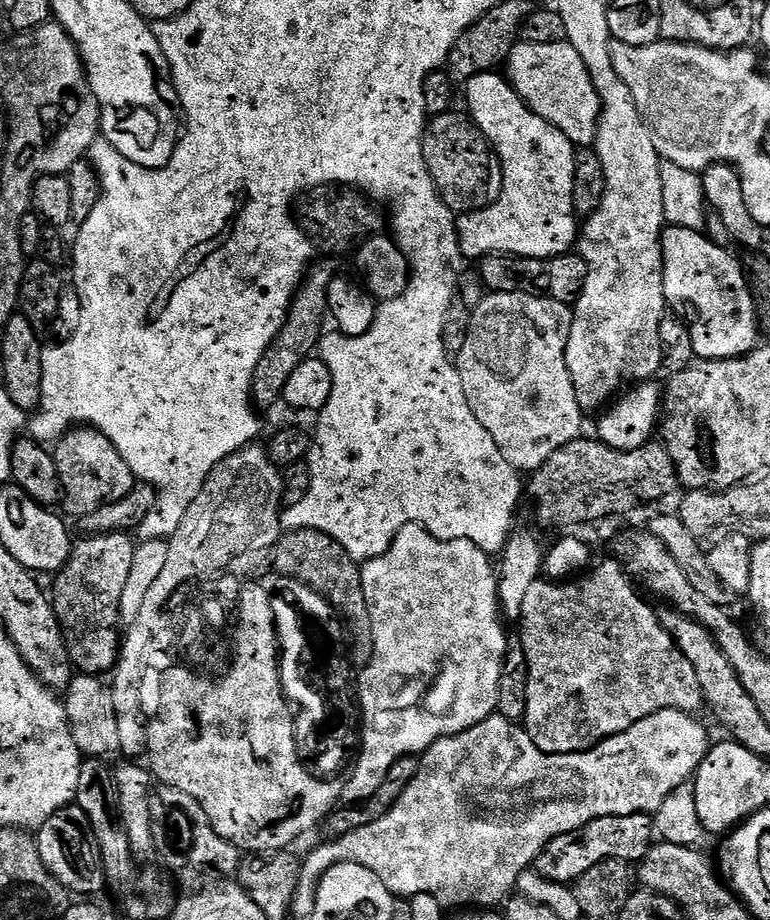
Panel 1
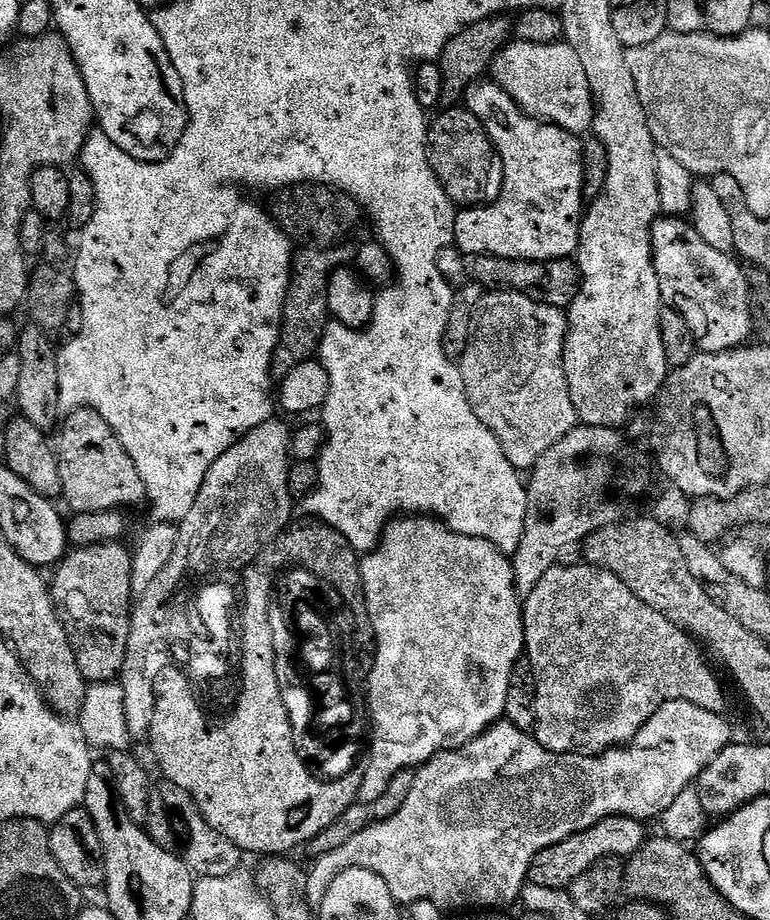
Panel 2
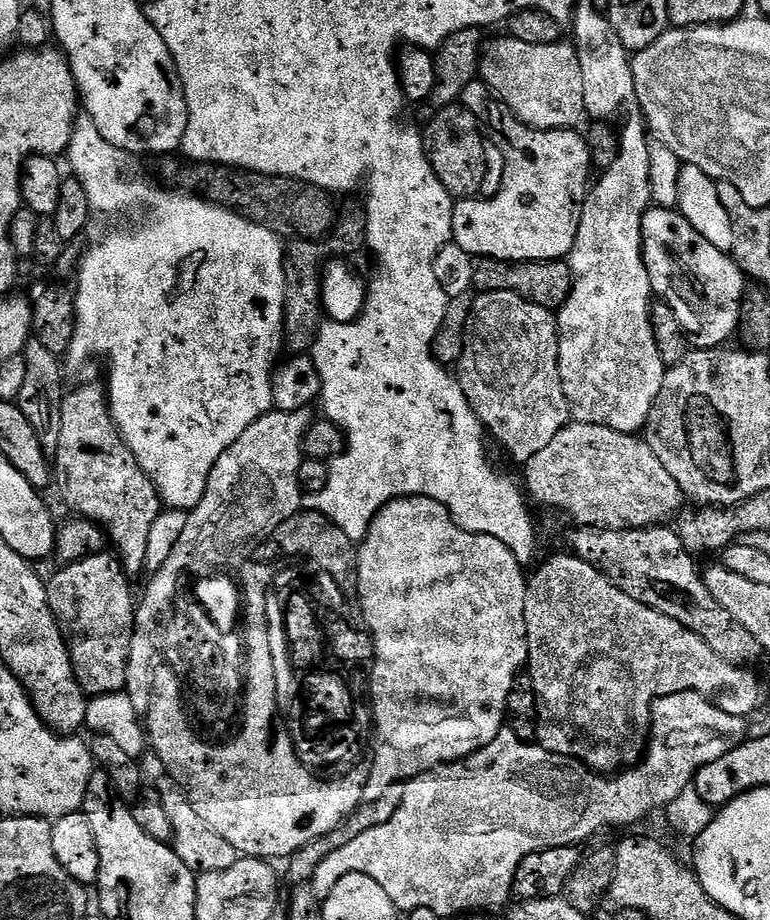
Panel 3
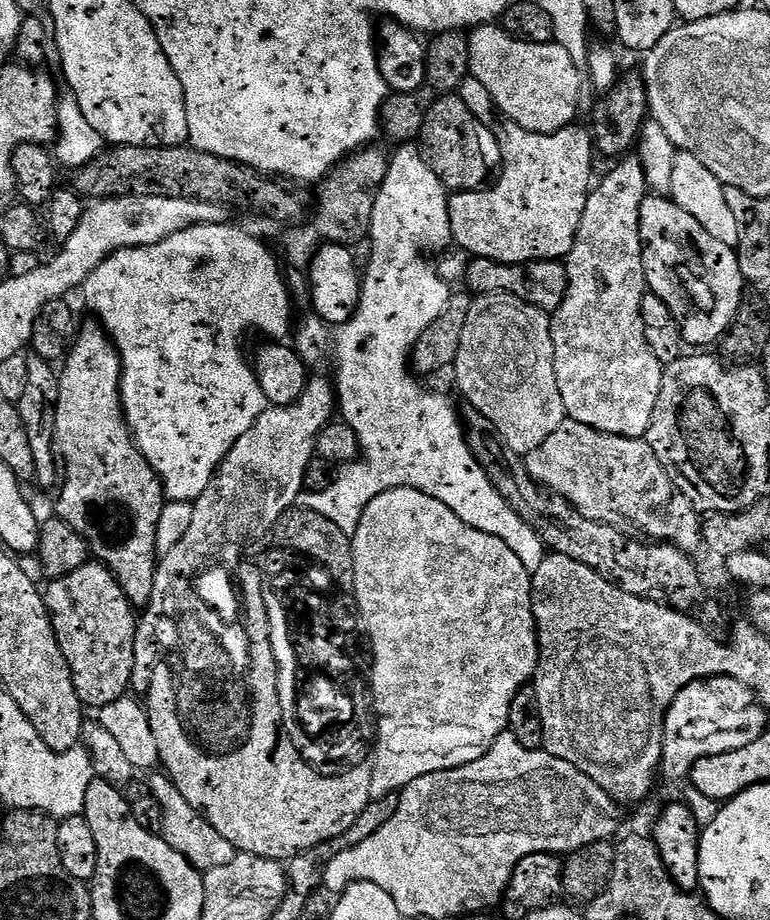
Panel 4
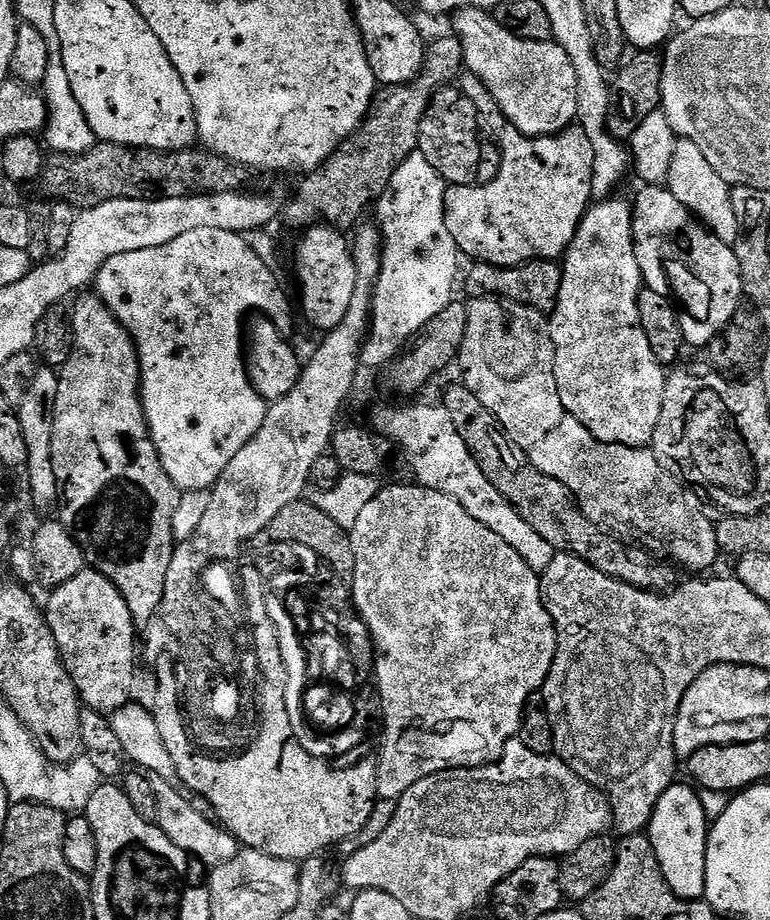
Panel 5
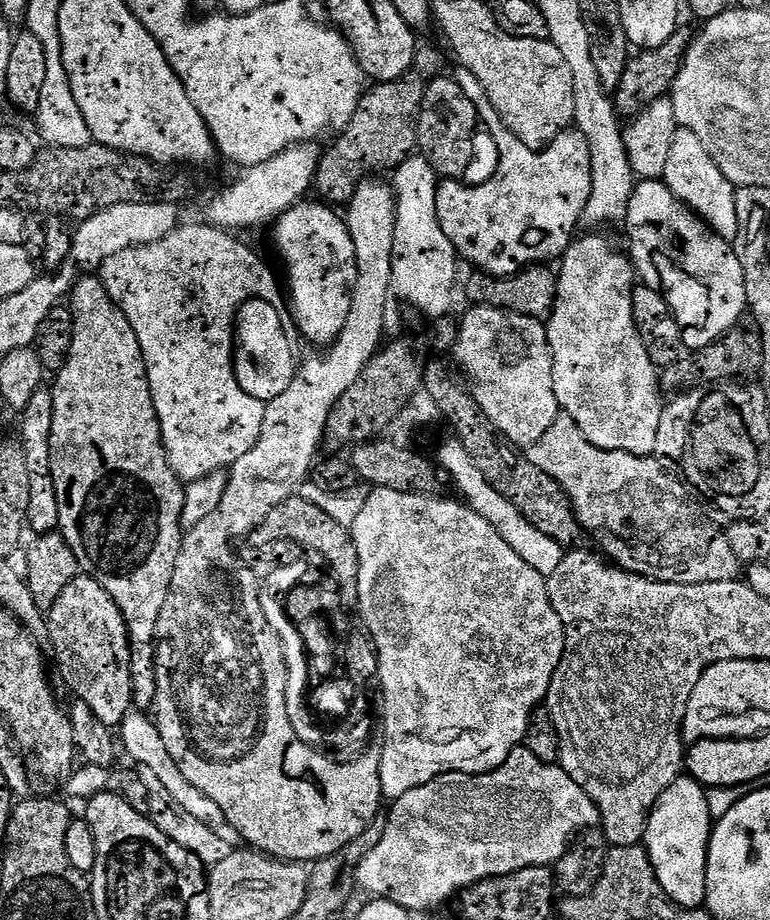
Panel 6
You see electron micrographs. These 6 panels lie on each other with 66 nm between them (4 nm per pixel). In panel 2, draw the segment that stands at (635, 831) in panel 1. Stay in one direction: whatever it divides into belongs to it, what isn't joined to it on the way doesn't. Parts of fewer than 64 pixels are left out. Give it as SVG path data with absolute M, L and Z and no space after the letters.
M611 816L600 820L594 826L590 826L590 830L582 830L538 853L528 868L528 880L538 886L566 890L572 885L574 878L578 878L582 870L590 870L594 862L607 856L627 858L636 853L646 839L644 828L645 825L641 821L629 816Z

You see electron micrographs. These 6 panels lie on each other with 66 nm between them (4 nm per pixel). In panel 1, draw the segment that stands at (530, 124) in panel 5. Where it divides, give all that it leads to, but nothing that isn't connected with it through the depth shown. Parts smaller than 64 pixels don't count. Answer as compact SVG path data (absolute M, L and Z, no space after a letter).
M566 42L550 46L517 43L515 50L508 55L506 79L530 111L550 122L550 126L562 130L577 149L588 150L595 145L600 99L586 70L586 62L582 62L582 54L578 54L574 46Z

